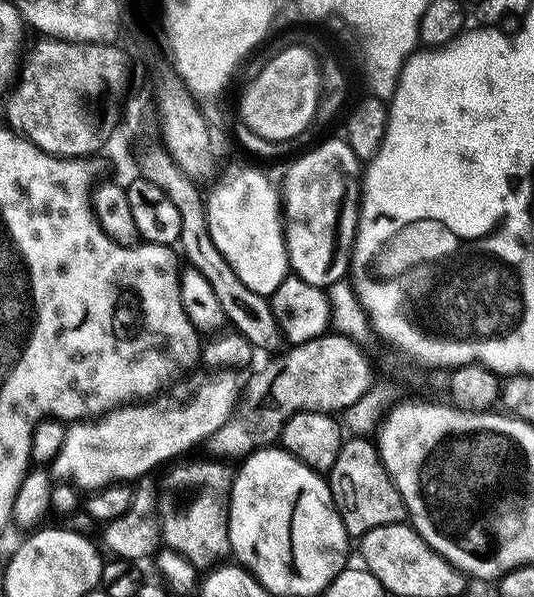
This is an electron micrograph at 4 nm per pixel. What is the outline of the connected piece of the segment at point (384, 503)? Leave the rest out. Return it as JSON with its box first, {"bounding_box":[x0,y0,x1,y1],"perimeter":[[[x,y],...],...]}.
{"bounding_box":[327,436,407,538],"perimeter":[[[363,436],[346,439],[327,476],[335,508],[353,538],[361,538],[377,526],[402,523],[407,516],[404,500],[380,462],[378,447],[367,440]]]}

